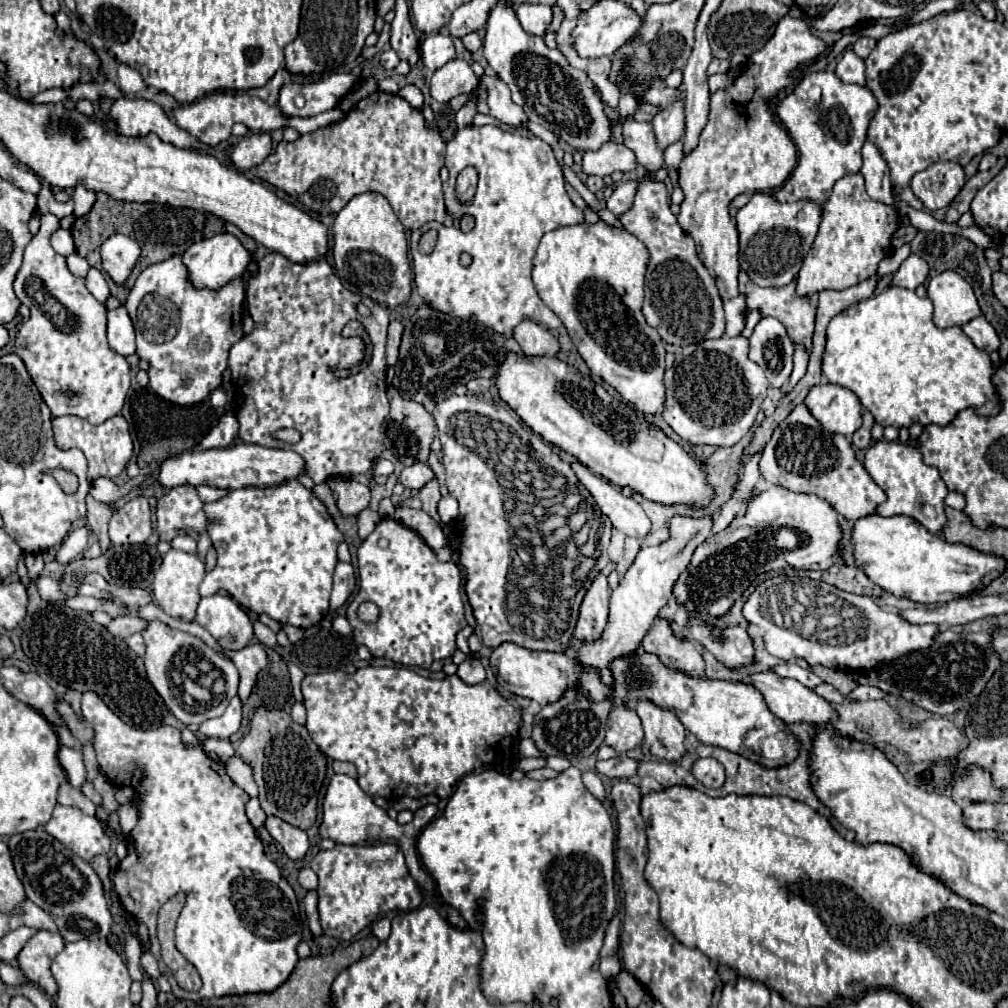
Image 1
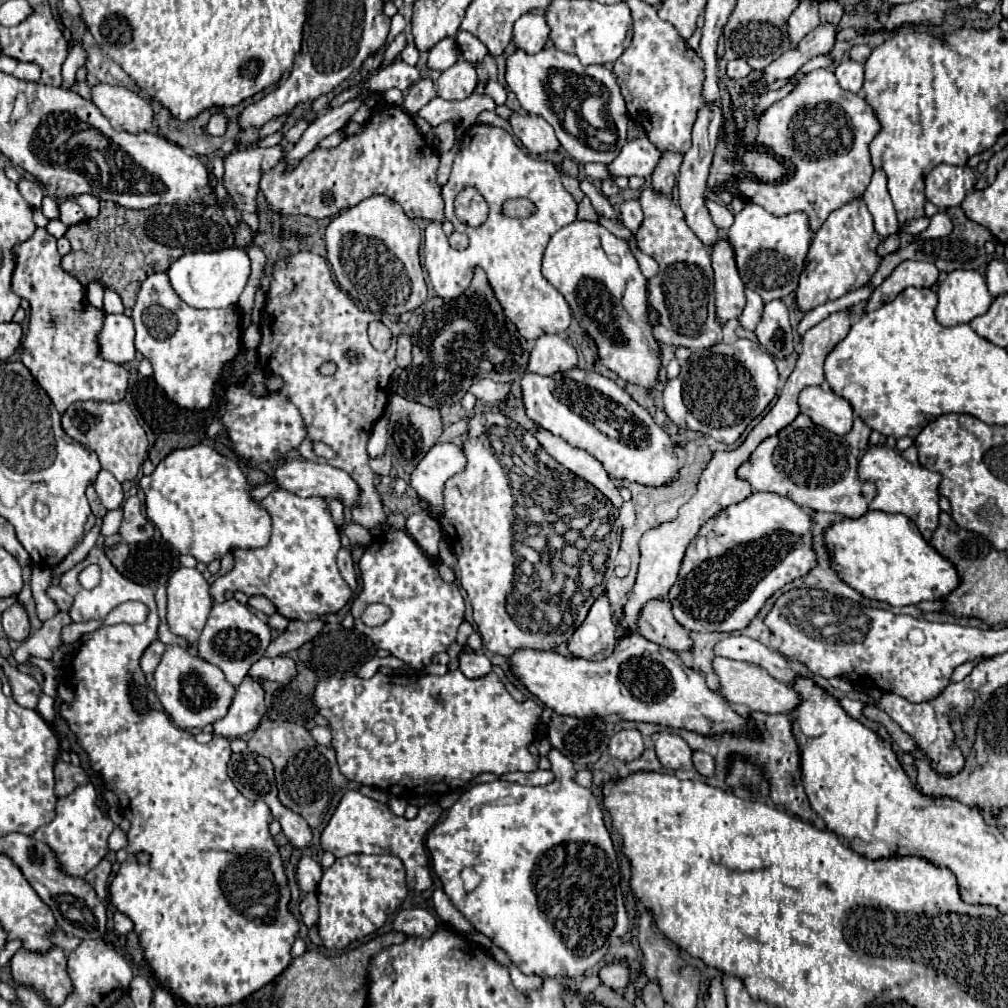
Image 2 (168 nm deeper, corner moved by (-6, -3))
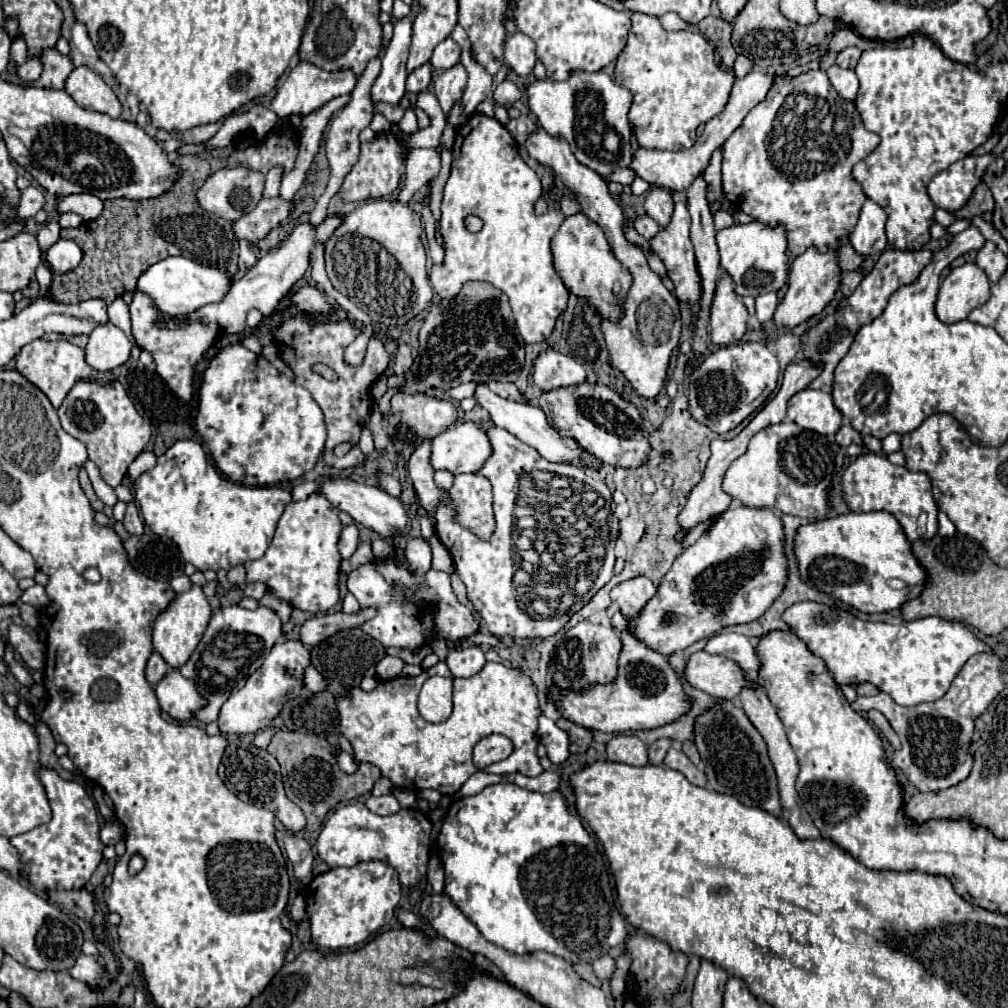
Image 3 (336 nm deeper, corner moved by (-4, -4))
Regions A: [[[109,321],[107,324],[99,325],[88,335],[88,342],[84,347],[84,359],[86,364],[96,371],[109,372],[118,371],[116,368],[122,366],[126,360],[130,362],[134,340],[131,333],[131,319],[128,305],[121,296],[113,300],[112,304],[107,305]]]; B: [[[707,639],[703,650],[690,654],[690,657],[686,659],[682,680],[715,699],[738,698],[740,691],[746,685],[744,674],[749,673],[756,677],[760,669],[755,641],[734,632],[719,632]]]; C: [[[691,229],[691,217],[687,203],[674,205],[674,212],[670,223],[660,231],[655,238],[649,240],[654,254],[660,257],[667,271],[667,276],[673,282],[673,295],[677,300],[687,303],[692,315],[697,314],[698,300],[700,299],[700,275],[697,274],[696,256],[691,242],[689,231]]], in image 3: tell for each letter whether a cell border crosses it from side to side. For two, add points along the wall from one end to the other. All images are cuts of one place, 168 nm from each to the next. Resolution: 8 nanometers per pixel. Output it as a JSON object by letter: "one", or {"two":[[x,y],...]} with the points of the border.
{"A":{"two":[[108,321],[119,327],[131,338]]},"B":{"two":[[703,649],[733,660],[745,672]]},"C":"one"}

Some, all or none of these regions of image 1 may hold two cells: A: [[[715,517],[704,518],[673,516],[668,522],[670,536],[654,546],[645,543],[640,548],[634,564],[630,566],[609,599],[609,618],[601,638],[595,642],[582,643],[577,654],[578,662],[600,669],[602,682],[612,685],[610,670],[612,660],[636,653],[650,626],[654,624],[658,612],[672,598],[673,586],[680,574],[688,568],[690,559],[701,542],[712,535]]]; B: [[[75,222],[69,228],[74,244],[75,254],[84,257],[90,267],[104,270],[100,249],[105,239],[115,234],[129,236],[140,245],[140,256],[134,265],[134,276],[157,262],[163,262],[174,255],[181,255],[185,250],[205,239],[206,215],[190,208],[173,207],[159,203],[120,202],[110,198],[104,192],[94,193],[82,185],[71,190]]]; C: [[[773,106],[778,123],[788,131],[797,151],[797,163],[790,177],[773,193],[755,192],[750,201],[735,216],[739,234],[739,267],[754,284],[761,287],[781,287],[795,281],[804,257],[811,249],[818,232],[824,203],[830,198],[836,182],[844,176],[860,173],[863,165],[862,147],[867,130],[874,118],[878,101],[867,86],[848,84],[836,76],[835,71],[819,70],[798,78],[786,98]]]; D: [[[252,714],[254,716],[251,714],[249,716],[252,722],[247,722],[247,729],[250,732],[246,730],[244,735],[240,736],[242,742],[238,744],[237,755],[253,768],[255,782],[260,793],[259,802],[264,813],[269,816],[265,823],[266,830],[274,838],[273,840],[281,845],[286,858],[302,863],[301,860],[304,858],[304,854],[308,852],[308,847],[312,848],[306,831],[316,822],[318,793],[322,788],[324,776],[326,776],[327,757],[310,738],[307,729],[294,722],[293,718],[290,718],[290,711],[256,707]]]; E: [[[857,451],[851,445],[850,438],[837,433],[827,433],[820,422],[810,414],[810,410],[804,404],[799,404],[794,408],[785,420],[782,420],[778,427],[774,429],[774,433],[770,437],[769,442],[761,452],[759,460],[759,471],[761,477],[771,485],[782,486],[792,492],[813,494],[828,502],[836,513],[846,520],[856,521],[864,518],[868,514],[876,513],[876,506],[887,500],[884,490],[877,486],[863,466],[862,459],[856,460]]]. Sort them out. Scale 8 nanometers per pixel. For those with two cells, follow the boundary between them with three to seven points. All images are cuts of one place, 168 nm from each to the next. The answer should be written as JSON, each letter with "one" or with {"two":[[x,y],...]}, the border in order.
{"A":"one","B":{"two":[[96,193],[95,201],[91,208],[83,215],[76,217]]},"C":{"two":[[772,193],[771,195],[777,201],[790,202],[807,199],[814,201],[821,208]]},"D":{"two":[[269,816],[281,817],[305,831]]},"E":"one"}

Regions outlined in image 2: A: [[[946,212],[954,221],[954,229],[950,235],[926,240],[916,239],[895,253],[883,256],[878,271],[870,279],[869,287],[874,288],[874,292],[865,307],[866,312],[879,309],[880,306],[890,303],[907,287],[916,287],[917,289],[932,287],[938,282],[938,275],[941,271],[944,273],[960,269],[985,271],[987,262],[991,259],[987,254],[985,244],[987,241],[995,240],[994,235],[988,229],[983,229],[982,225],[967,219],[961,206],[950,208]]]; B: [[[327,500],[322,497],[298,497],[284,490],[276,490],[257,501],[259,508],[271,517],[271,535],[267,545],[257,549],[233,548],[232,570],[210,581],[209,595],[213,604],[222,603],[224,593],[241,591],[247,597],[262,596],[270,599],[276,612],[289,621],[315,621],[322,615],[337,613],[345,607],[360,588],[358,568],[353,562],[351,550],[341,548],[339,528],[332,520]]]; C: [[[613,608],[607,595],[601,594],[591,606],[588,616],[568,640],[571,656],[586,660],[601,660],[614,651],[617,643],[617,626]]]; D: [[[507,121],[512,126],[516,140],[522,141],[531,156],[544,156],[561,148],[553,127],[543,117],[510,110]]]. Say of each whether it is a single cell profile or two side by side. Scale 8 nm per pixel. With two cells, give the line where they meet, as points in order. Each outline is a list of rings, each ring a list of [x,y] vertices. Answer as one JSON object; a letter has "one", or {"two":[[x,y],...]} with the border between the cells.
{"A":{"two":[[939,271],[932,263],[926,260],[903,260],[874,288]]},"B":{"two":[[340,547],[336,555],[336,566],[353,595]]},"C":"one","D":"one"}

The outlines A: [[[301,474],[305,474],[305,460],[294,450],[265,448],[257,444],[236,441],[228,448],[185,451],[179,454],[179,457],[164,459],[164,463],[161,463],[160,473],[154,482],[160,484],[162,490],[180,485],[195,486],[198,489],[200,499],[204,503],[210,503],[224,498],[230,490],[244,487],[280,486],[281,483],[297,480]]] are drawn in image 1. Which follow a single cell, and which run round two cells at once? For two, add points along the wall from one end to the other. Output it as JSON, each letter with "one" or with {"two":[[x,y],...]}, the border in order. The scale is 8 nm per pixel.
{"A":{"two":[[197,487],[200,484],[206,484],[214,487],[224,487],[228,491]]}}

